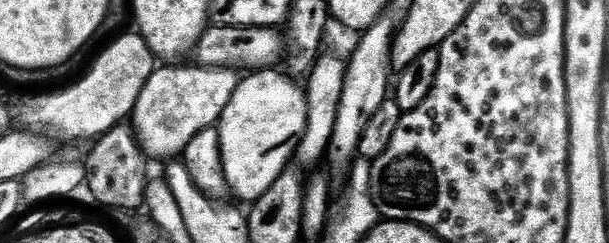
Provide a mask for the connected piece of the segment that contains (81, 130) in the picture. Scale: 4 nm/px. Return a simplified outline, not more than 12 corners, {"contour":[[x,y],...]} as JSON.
{"contour":[[141,34],[118,38],[75,86],[38,92],[21,124],[97,140],[125,123],[156,69]]}

